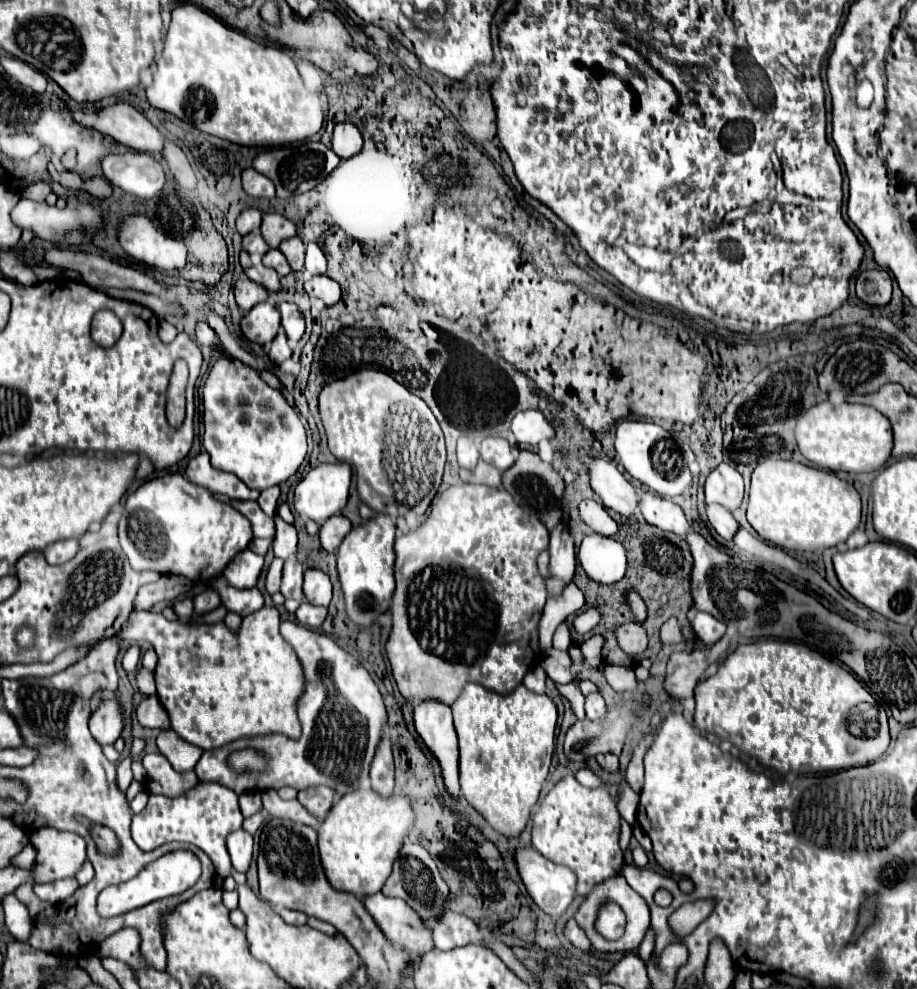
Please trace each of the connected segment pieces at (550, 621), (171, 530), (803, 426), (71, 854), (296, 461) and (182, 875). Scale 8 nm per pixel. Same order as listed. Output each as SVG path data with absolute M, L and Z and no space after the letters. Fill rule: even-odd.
M570 583L568 589L562 591L562 595L552 595L544 605L544 615L540 619L540 645L546 651L546 647L552 647L552 635L556 627L570 615L578 613L585 604L582 591Z
M168 473L164 477L142 483L132 495L128 495L124 513L118 527L120 545L136 571L158 571L164 575L186 575L192 581L206 581L226 569L236 553L244 551L252 541L250 523L234 507L216 501L204 487L190 483L180 473Z
M830 401L816 403L804 411L796 425L796 443L800 453L820 469L830 469L834 473L870 473L878 471L890 457L892 451L892 431L890 421L874 407L842 403L832 405Z
M42 827L34 831L32 837L32 843L38 849L34 883L47 883L48 877L75 876L87 860L86 841L76 833Z
M220 357L204 383L204 449L216 469L234 473L250 489L264 491L290 479L306 457L306 429L284 395L238 359Z
M172 851L172 853L166 853L160 859L156 859L154 863L146 865L144 871L140 871L134 879L130 879L128 883L118 885L118 891L114 891L114 895L118 895L118 899L114 899L114 903L122 903L122 899L126 899L126 903L122 903L122 907L118 907L118 915L134 911L138 907L144 907L150 901L158 899L160 895L178 895L178 893L184 893L199 878L200 861L198 861L198 857L194 853L190 853L190 851Z

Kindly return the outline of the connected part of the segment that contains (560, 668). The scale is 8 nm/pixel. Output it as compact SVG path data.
M548 651L542 659L542 667L548 673L548 677L552 681L559 684L565 684L572 681L572 673L570 673L570 655L564 651Z

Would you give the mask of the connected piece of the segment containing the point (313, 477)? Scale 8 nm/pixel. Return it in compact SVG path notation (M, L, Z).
M322 463L314 467L294 489L296 513L322 525L346 505L350 481L352 469L348 463Z

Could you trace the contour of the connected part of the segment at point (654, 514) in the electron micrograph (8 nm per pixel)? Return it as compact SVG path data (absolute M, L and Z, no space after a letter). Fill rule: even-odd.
M644 493L640 501L640 511L650 525L656 525L660 529L680 529L682 535L690 533L690 525L684 511L668 499Z

